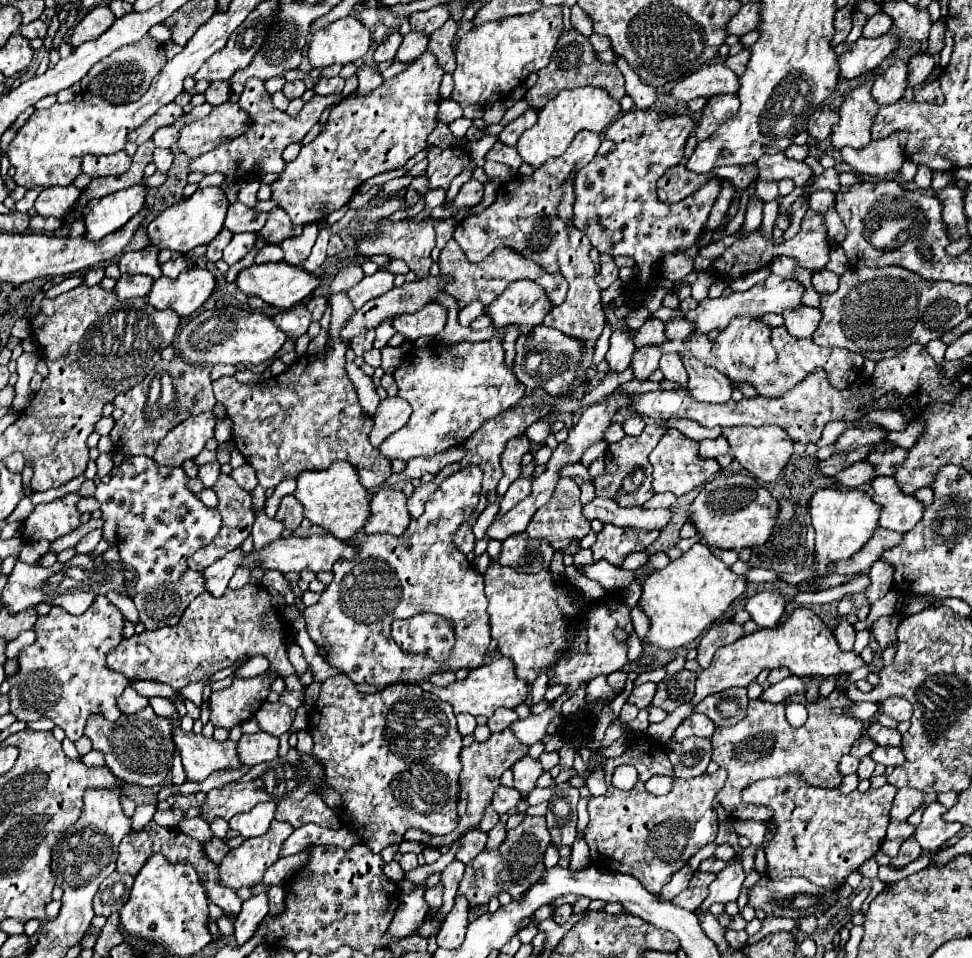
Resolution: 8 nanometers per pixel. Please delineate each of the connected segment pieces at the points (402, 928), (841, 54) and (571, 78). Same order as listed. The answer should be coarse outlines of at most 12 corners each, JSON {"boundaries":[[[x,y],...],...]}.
{"boundaries":[[[424,886],[400,898],[388,926],[390,942],[418,934],[428,906]],[[892,34],[838,44],[840,78],[874,70],[898,46]],[[564,30],[550,64],[524,96],[542,108],[564,88],[624,96],[624,76],[590,40]]]}

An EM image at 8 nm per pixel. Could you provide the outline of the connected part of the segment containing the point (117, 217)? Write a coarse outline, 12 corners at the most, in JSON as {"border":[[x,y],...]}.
{"border":[[144,186],[92,200],[84,238],[102,240],[144,206]]}

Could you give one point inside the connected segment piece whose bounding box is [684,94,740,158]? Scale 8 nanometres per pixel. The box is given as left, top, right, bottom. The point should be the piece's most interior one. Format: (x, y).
(722, 107)

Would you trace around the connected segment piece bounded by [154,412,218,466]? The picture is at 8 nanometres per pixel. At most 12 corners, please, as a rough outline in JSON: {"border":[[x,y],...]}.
{"border":[[212,412],[188,418],[166,434],[154,454],[180,466],[204,450],[218,420]]}

